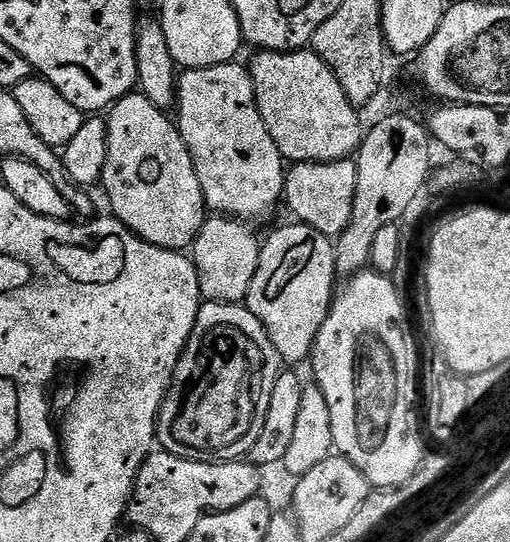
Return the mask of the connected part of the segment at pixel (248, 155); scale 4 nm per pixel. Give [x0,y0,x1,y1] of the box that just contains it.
[175,64,287,221]

